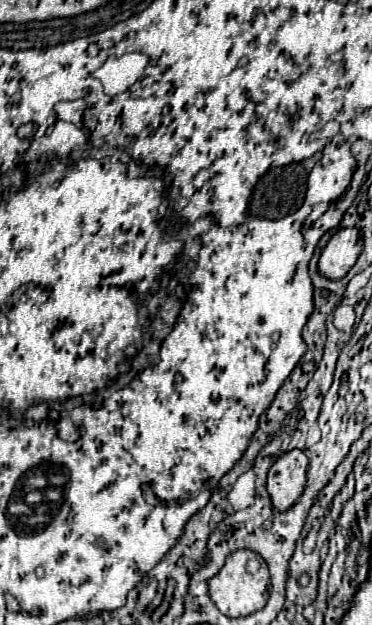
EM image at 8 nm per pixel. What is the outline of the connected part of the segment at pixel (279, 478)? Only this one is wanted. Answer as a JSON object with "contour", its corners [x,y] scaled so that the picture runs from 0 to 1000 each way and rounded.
{"contour":[[[782,720],[745,733],[718,762],[718,784],[739,819],[772,819],[815,790],[825,774],[825,730],[809,720]]]}

